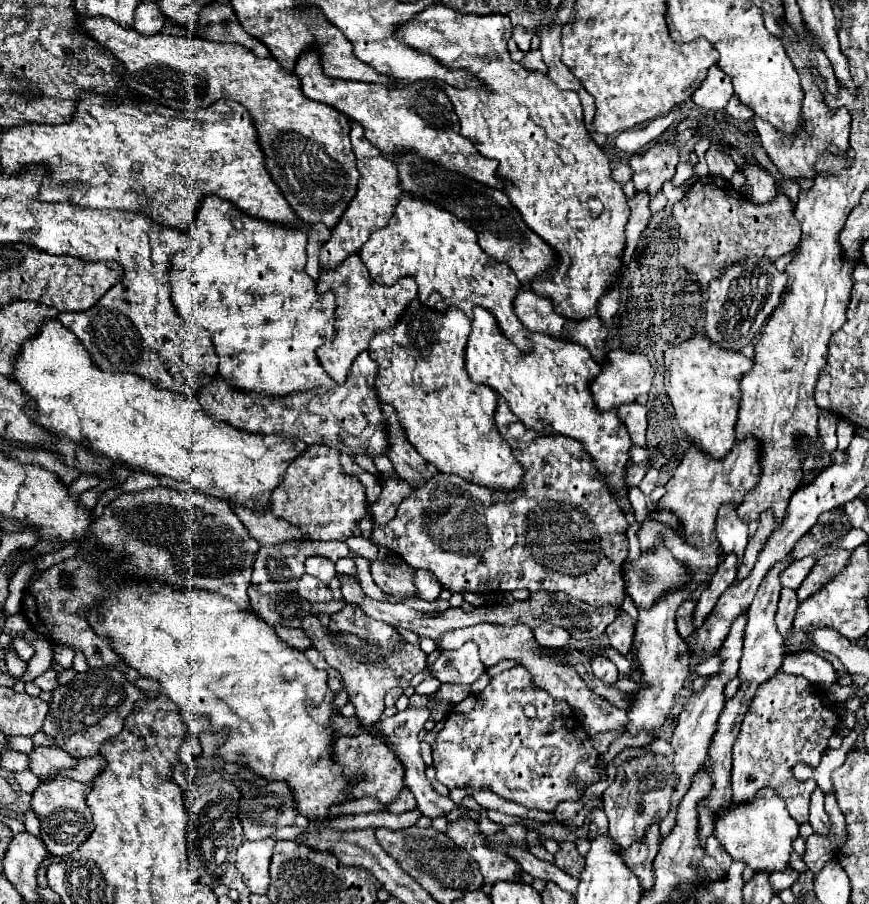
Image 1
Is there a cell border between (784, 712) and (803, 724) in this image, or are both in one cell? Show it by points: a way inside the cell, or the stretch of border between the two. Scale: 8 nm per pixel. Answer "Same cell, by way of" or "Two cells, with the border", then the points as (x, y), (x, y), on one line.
Same cell, by way of (789, 726)

